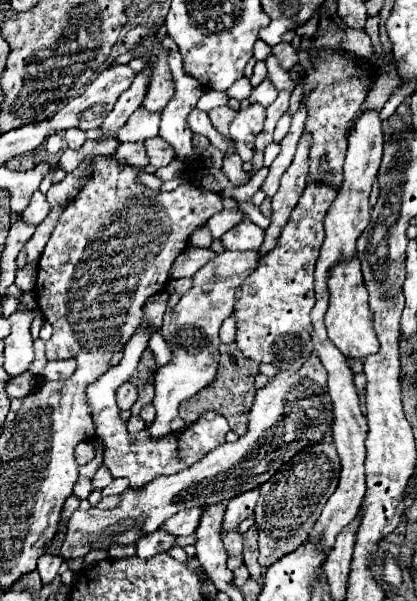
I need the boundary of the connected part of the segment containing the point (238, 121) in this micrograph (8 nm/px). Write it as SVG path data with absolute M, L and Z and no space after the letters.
M251 104L247 110L239 110L231 122L233 142L255 142L255 136L263 130L265 108L261 104Z

